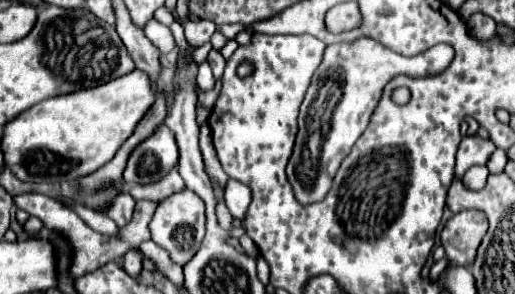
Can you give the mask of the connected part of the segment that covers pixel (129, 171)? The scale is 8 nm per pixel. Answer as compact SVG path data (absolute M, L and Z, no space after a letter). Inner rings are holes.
M161 124L129 156L123 180L127 184L151 184L177 164L177 144L173 132Z

